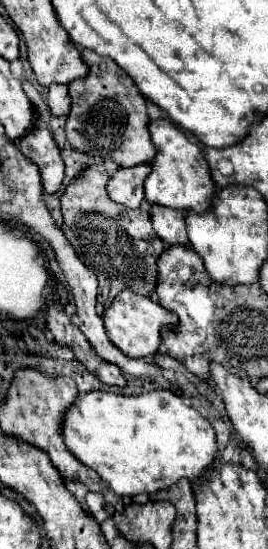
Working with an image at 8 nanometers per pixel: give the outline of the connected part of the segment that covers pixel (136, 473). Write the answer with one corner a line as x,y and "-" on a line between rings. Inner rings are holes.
155,389
143,395
117,395
91,391
79,395
75,405
67,409
63,421
65,443
75,457
79,457
87,467
91,467
99,479
111,489
115,495
139,495
139,493
155,493
159,489
171,487
179,479
197,479
201,477
211,463
219,457
217,435
207,419
199,415
193,407
185,405
181,395
175,395
167,389

